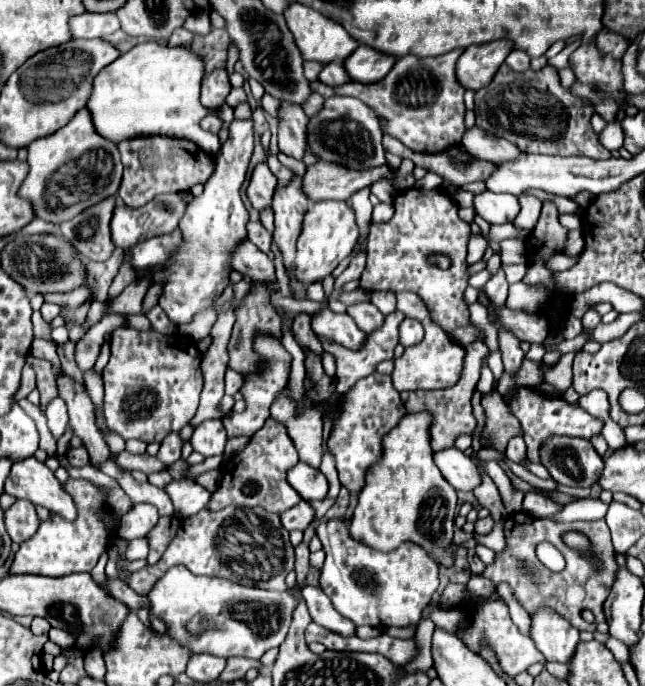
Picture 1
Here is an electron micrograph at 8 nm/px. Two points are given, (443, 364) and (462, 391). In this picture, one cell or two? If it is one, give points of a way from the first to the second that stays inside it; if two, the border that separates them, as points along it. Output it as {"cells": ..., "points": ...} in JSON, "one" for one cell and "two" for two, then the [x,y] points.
{"cells":"two","points":[[400,392],[438,390],[455,385],[461,377],[463,360],[465,359],[465,349],[463,346]]}

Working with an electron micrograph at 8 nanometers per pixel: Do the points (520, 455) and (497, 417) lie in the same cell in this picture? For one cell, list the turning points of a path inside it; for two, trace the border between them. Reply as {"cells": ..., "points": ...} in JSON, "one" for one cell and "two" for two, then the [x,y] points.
{"cells":"two","points":[[504,453],[506,447],[509,445],[509,440],[512,437],[523,435]]}

